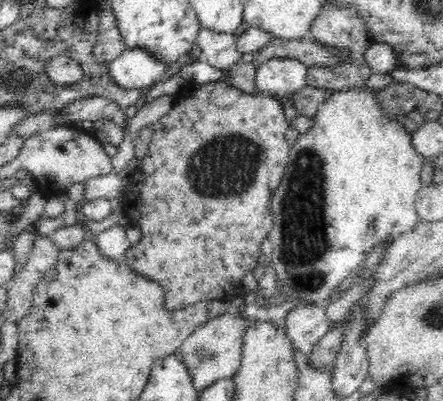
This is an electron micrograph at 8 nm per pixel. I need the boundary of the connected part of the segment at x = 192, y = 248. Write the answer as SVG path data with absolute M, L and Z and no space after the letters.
M221 80L199 85L188 82L173 99L170 111L153 124L153 140L151 140L149 146L149 152L139 164L139 172L145 176L145 184L141 186L139 204L135 204L135 208L141 214L147 214L147 216L139 218L139 227L142 231L139 244L130 246L123 259L131 267L131 270L148 280L157 282L163 288L165 308L168 311L181 310L210 298L225 301L227 298L231 298L234 293L243 291L242 279L249 270L253 270L258 265L259 256L262 253L261 242L268 238L268 232L274 224L273 216L271 216L272 211L269 208L271 206L271 196L273 196L273 190L277 190L277 186L283 178L283 170L287 168L291 146L291 142L287 139L291 125L287 123L283 104L277 97L243 92Z

